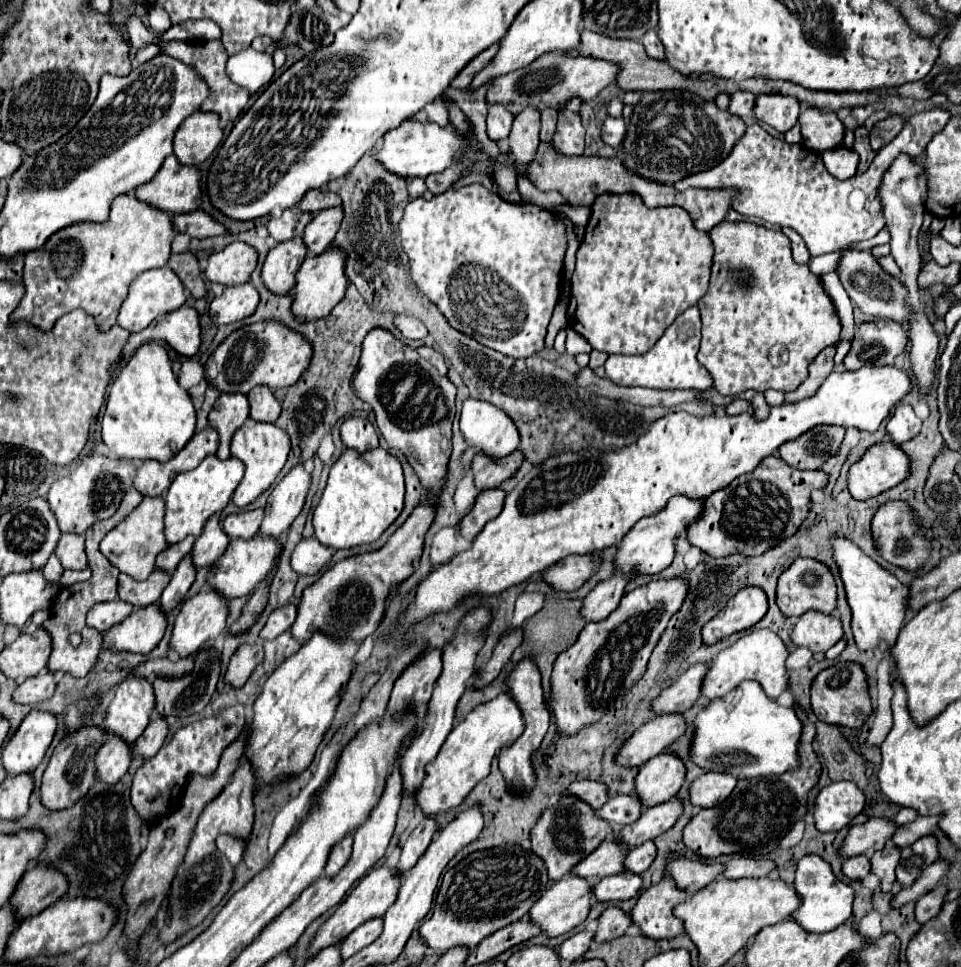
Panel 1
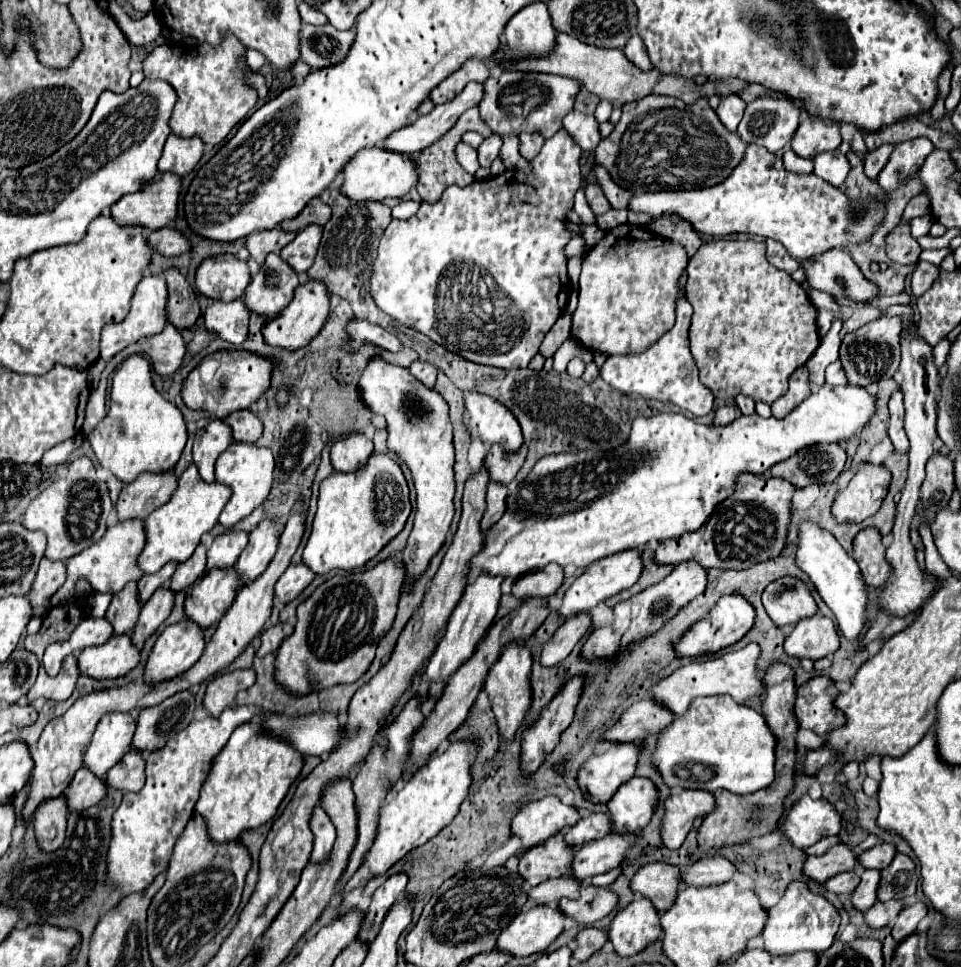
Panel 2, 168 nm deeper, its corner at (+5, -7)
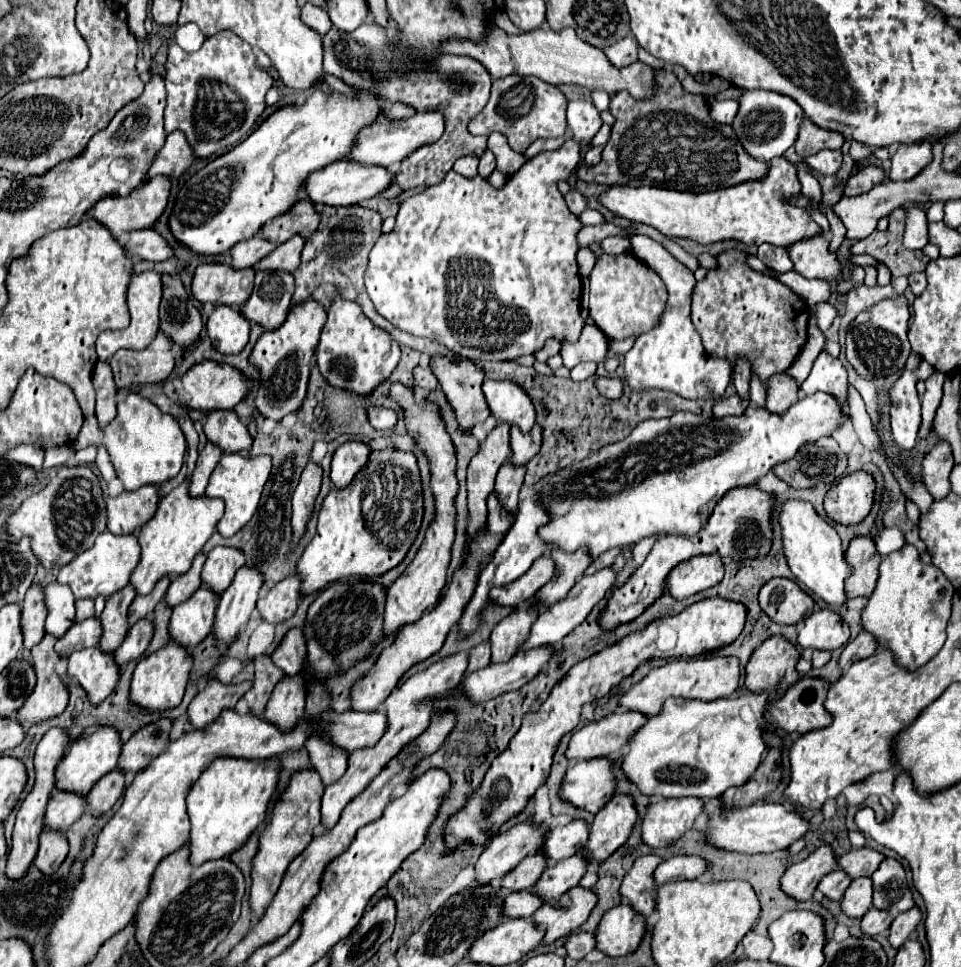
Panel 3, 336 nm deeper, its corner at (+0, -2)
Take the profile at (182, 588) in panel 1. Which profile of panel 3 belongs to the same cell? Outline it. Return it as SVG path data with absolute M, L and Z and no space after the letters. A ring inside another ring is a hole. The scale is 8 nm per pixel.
M141 619L139 623L135 623L129 629L125 641L113 653L117 665L125 665L125 663L129 663L133 659L139 659L145 653L151 637L153 637L153 625L151 625L149 619Z

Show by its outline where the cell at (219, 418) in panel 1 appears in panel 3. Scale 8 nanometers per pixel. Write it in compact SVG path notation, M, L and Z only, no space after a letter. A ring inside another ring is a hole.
M207 443L205 449L199 453L199 459L197 459L197 465L193 469L193 475L191 475L191 481L189 481L189 495L191 497L201 497L205 493L205 487L207 487L207 481L215 469L215 465L219 463L221 459L221 449L215 447L213 443Z

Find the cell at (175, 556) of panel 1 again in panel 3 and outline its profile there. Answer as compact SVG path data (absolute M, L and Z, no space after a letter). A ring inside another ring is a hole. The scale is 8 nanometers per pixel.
M167 579L167 581L159 581L159 583L155 585L155 591L153 591L151 595L143 595L143 597L137 595L135 601L133 601L131 607L129 607L129 625L135 625L137 621L141 621L141 619L145 619L147 615L151 615L153 609L155 609L155 605L163 599L167 587L169 587L169 579Z

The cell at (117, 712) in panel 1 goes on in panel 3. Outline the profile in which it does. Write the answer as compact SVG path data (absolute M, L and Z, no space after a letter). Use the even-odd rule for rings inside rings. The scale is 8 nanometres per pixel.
M99 727L93 733L81 737L79 741L75 741L69 751L65 753L63 761L57 765L57 773L55 773L55 787L59 791L71 791L71 793L79 793L79 795L87 795L91 791L91 787L109 771L115 769L117 759L121 753L121 743L119 743L119 733L113 727Z

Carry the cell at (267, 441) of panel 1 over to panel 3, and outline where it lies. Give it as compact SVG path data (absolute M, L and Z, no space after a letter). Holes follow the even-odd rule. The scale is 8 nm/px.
M225 453L221 461L217 463L209 485L205 489L205 497L209 499L223 499L225 503L225 515L217 523L217 531L221 537L233 537L241 527L249 523L249 519L255 515L261 491L269 479L271 473L271 457L255 457L255 459L245 459L239 453Z

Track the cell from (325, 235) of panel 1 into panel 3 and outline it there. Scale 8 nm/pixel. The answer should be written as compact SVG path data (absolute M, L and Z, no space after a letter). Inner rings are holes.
M295 235L287 243L279 245L275 251L271 251L267 257L263 257L253 271L295 271L299 267L301 249L305 245L305 239Z

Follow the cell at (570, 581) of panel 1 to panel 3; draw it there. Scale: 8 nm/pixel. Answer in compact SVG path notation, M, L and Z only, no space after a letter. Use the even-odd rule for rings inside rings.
M545 553L531 565L531 569L525 575L515 579L511 585L491 589L491 603L517 607L525 601L531 601L531 597L553 577L553 573L555 573L553 559L549 557L549 553Z

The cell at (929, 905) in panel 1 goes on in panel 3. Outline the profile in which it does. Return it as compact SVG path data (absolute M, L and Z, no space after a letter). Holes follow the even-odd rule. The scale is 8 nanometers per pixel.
M913 907L913 909L905 911L905 913L899 913L893 919L891 927L889 927L889 937L887 939L889 939L891 947L899 949L907 941L907 937L915 931L919 921L921 921L921 911L917 907Z

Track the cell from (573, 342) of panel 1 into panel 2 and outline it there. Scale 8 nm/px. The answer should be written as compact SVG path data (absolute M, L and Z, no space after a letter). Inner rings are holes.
M568 338L568 340L564 340L564 344L558 346L558 350L556 350L556 354L554 354L554 370L556 370L556 372L564 372L566 366L568 366L568 362L570 362L572 358L580 358L580 360L584 360L586 364L594 360L594 356L592 356L590 350L572 344L572 340Z

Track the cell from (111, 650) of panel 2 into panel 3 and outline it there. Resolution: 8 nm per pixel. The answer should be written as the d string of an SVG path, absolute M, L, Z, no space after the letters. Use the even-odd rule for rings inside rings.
M97 647L79 649L69 655L67 679L83 687L91 705L101 705L119 681L119 667L113 661L113 653L101 653Z

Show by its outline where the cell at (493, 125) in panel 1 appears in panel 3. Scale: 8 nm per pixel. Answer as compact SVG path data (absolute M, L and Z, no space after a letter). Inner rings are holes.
M487 149L479 159L479 177L485 177L485 181L487 181L493 171L495 171L495 155Z

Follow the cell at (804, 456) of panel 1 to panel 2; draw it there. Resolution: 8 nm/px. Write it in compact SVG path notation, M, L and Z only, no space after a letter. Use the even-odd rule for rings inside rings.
M814 444L798 450L794 456L782 464L774 464L770 474L792 482L796 488L808 484L832 482L842 472L846 462L846 452L840 444Z

